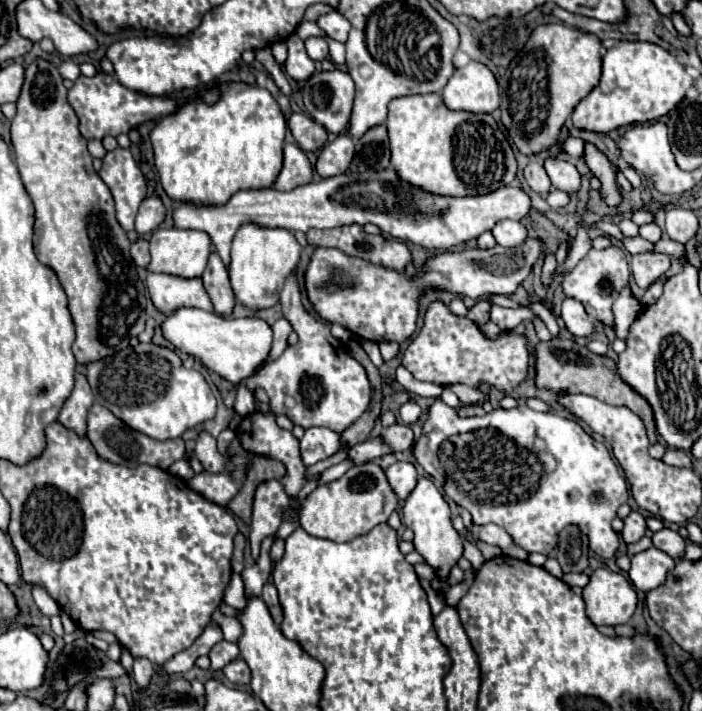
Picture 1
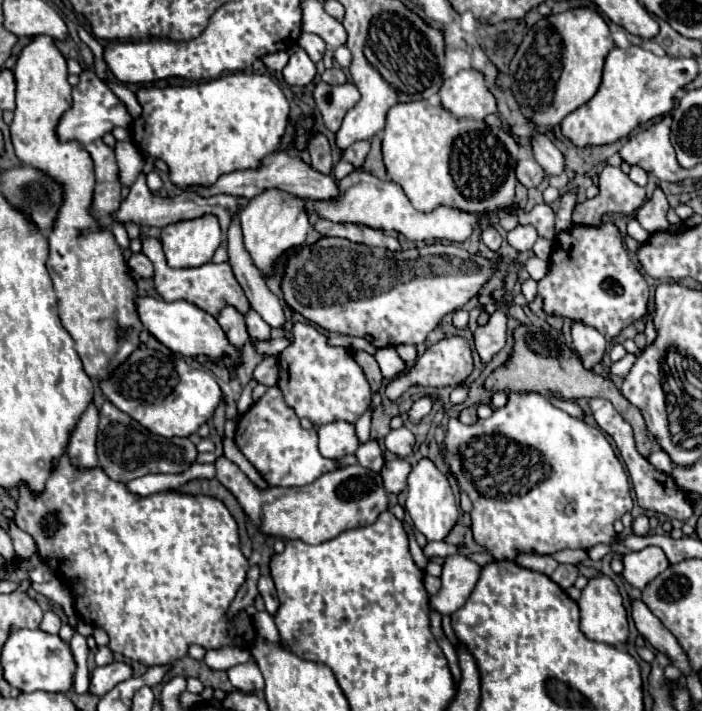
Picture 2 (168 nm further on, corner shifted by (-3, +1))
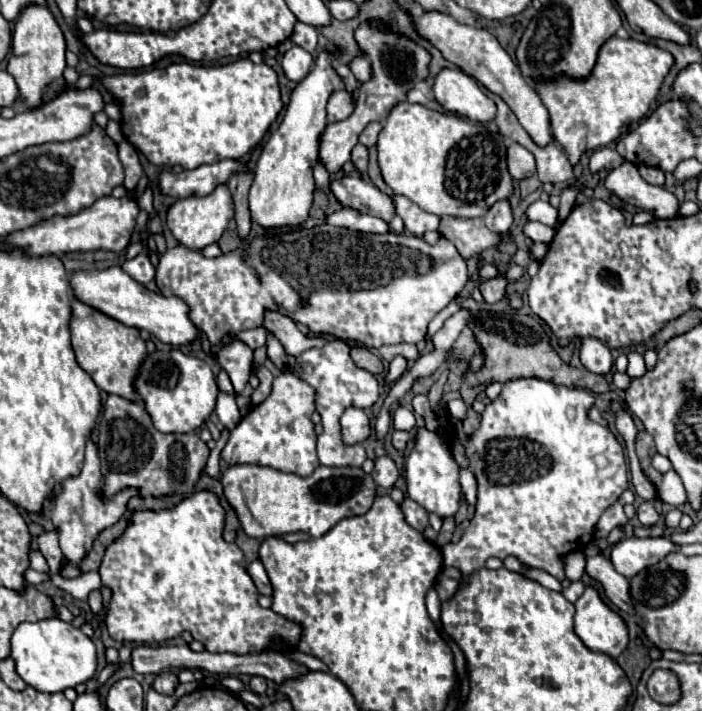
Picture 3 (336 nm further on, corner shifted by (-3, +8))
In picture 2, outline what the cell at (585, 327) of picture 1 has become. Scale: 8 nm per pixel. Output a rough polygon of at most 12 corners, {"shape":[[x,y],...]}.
{"shape":[[573,320],[575,352],[587,368],[601,362],[607,340],[593,326]]}

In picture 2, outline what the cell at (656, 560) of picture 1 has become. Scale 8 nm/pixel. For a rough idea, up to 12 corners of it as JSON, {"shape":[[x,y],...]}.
{"shape":[[657,546],[623,556],[623,578],[643,590],[667,570]]}

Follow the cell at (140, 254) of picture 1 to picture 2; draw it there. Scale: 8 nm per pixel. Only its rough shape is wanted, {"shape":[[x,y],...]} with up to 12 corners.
{"shape":[[143,252],[129,258],[137,278],[151,278],[153,264]]}

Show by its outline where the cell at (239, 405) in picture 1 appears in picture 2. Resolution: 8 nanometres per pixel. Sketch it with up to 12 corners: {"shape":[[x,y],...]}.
{"shape":[[265,356],[257,364],[253,378],[261,384],[275,386],[279,362]]}

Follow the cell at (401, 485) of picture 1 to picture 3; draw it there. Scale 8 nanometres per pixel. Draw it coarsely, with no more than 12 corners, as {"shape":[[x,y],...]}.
{"shape":[[389,457],[375,459],[371,473],[379,487],[391,489],[399,469]]}

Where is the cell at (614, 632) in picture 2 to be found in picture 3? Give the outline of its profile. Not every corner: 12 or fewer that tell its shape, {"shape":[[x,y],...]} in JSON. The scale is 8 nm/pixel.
{"shape":[[585,589],[575,633],[617,659],[629,643],[625,621]]}

